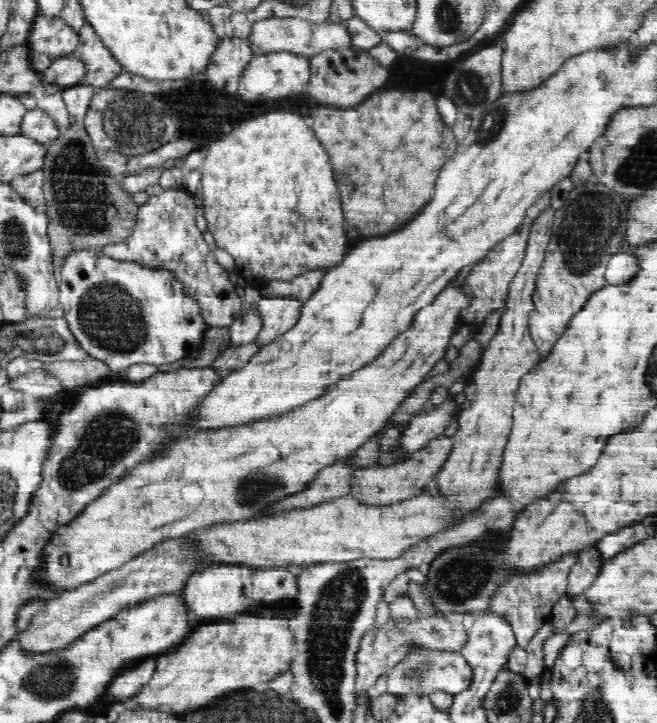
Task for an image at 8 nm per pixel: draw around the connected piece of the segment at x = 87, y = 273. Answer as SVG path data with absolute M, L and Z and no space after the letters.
M72 248L64 256L64 262L62 262L61 268L59 268L57 281L59 284L59 300L65 309L64 317L68 321L70 330L76 335L82 348L86 349L94 358L107 360L107 363L115 372L125 372L133 364L157 364L158 366L160 364L168 364L186 357L194 350L201 349L201 339L207 326L200 318L200 309L196 307L197 302L190 299L188 295L184 295L184 290L181 290L178 280L172 278L172 275L166 273L166 271L146 268L138 263L116 260L103 252L102 248Z

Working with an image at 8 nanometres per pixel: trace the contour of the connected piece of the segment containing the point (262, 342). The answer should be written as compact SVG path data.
M262 297L256 308L255 312L262 323L252 342L257 348L268 346L280 334L292 328L300 314L300 303L287 298Z

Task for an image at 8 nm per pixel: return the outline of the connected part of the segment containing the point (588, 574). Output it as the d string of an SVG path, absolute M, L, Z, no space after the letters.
M596 544L582 549L577 554L576 563L573 564L568 576L566 595L580 595L596 579L606 560Z

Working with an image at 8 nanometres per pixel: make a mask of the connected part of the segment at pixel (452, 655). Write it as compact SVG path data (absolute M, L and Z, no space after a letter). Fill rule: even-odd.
M419 650L410 651L409 654L408 659L391 668L388 674L390 678L388 680L388 693L397 696L406 693L430 695L430 693L433 693L433 689L440 689L441 692L457 695L474 688L476 674L472 665L468 664L462 653L457 651Z

